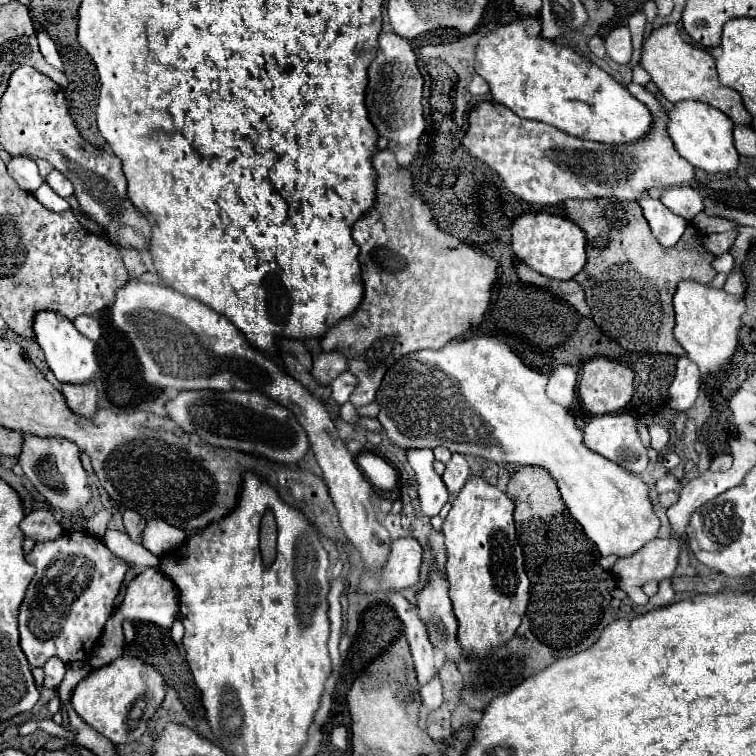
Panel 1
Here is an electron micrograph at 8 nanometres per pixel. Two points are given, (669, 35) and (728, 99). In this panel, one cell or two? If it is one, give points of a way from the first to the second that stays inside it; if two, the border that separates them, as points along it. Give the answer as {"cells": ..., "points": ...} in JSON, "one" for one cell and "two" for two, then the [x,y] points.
{"cells":"one","points":[[688,83]]}

